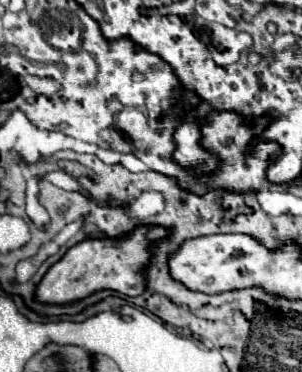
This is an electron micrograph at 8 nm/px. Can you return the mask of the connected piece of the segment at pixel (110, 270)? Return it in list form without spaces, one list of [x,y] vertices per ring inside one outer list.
[[[137,226],[121,240],[83,240],[67,250],[67,254],[53,264],[35,290],[35,300],[43,304],[73,304],[99,290],[113,290],[123,296],[139,296],[145,290],[145,276],[141,270],[151,256],[149,244],[167,234],[161,226]]]

